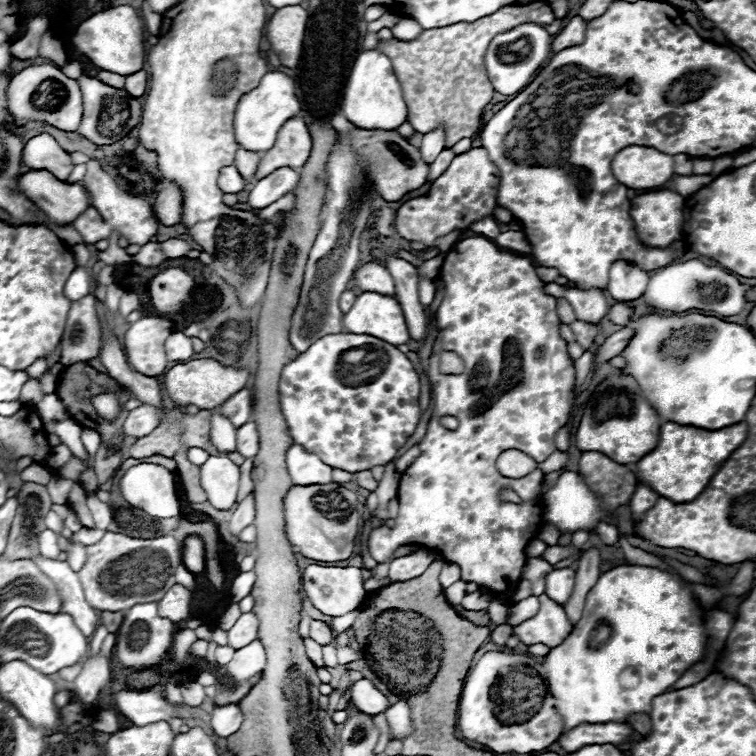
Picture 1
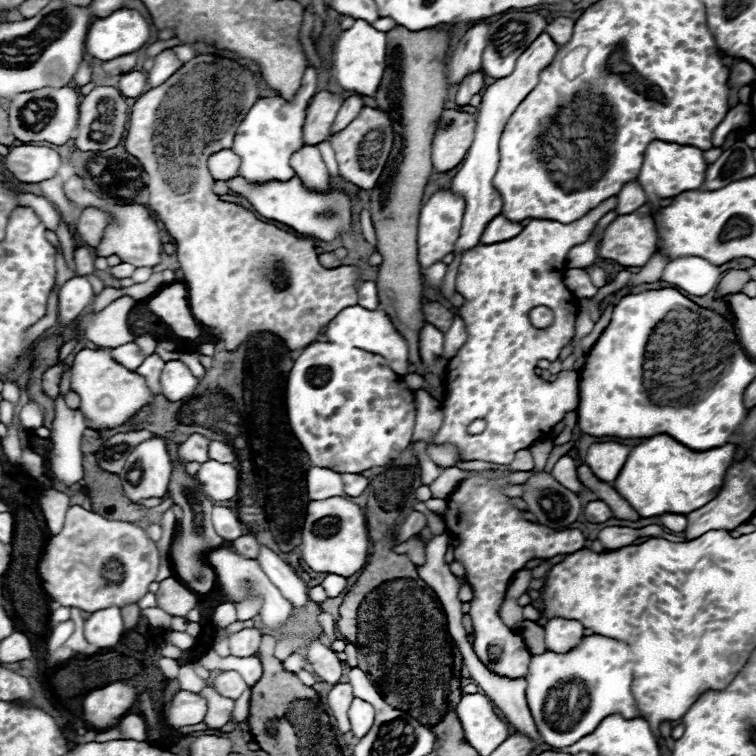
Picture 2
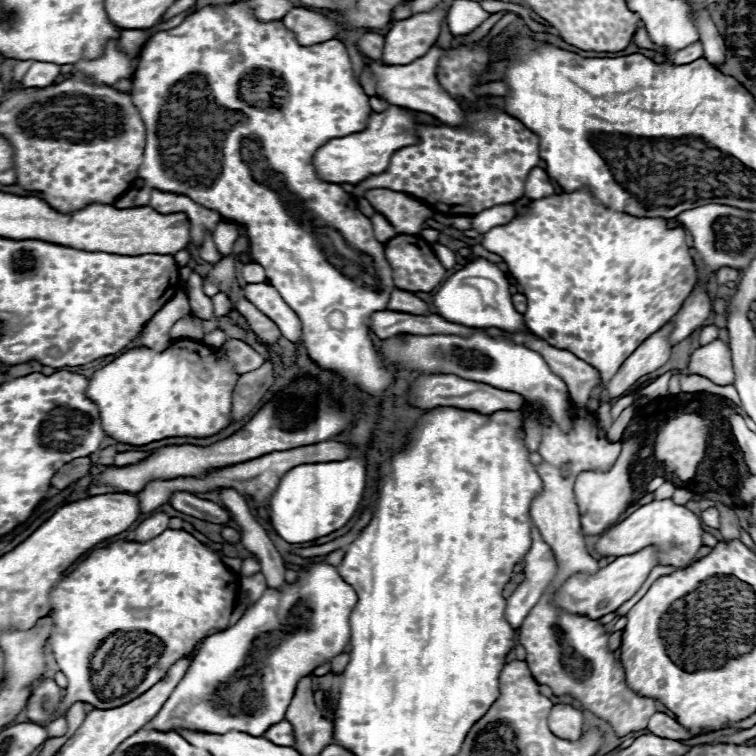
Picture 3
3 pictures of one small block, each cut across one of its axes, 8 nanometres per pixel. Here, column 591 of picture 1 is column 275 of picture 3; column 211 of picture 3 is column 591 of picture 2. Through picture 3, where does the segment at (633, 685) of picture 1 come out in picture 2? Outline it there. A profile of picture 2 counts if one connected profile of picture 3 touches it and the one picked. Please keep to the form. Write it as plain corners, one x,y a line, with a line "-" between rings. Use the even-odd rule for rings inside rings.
598,634
586,636
566,654
544,652
532,656
526,700
544,744
566,748
594,732
608,714
620,712
624,718
640,716
630,692
633,658
634,652
627,644

